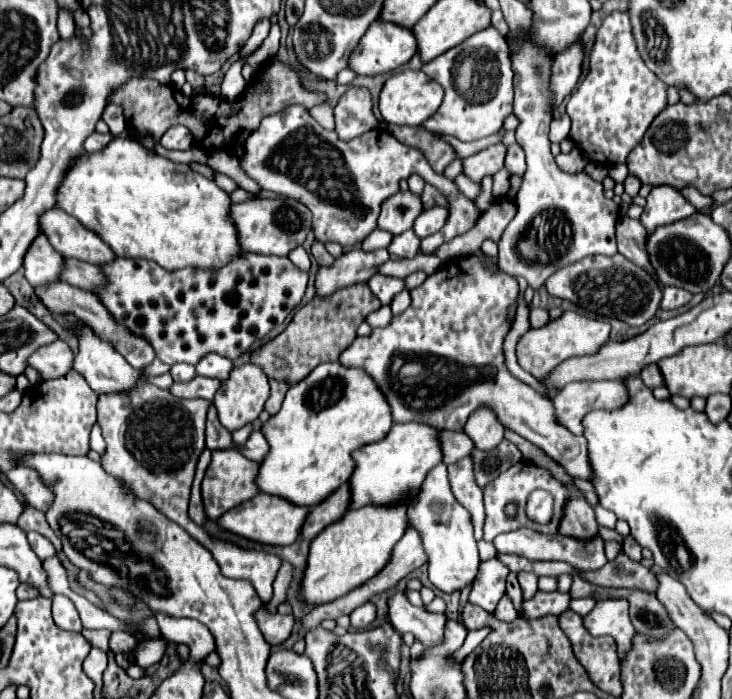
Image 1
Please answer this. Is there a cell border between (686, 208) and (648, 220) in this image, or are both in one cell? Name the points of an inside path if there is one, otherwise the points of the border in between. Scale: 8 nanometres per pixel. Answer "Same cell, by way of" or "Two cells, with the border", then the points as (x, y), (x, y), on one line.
Same cell, by way of (665, 217)

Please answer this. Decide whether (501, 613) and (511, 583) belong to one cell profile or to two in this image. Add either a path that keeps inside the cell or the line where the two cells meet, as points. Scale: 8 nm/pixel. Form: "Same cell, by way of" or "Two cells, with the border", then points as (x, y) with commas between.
Two cells, with the border (505, 594), (508, 594), (510, 596), (510, 599), (512, 599), (512, 601), (514, 602), (514, 607), (517, 609), (518, 615)

